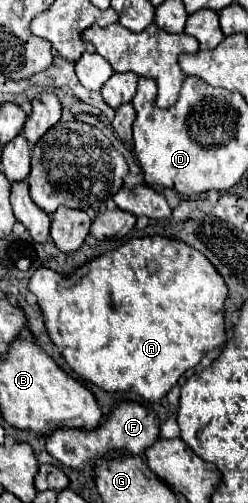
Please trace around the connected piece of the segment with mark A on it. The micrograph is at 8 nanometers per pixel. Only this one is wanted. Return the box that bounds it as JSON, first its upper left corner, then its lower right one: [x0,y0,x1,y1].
[28,235,226,403]

